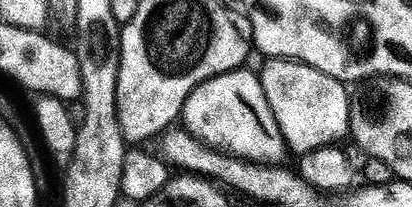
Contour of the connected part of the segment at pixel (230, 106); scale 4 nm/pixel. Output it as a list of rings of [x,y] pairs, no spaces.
[[[246,68],[218,75],[198,86],[190,99],[186,99],[182,125],[213,149],[222,149],[235,157],[259,161],[262,165],[274,165],[285,160],[286,146],[278,119],[274,119],[274,111],[270,111],[259,76],[249,73]]]

